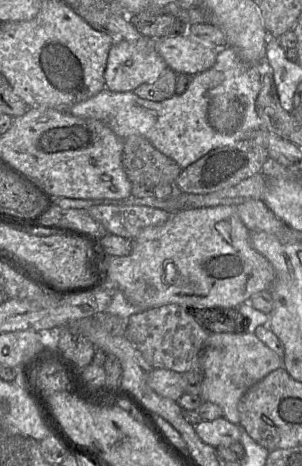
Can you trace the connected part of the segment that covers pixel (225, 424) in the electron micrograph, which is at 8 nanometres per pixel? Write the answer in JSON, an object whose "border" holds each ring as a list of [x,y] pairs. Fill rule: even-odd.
{"border":[[[224,417],[211,421],[202,420],[194,428],[199,438],[214,448],[229,446],[234,442],[240,441],[240,426]]]}

